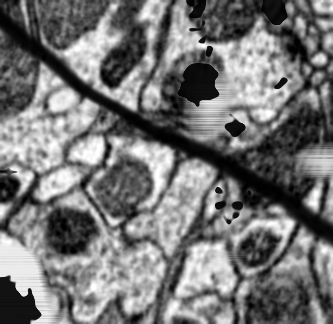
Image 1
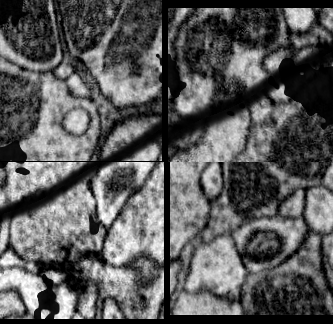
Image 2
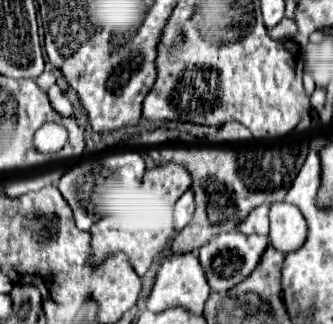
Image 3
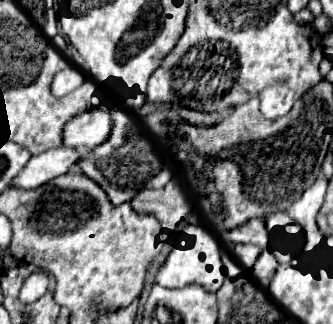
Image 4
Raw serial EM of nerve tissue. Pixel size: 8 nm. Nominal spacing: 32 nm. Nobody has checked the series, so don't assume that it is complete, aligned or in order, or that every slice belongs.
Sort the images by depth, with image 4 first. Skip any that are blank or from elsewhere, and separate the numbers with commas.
4, 1, 3, 2

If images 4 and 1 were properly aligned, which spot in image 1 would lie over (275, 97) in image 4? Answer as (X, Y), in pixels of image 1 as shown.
(264, 104)

